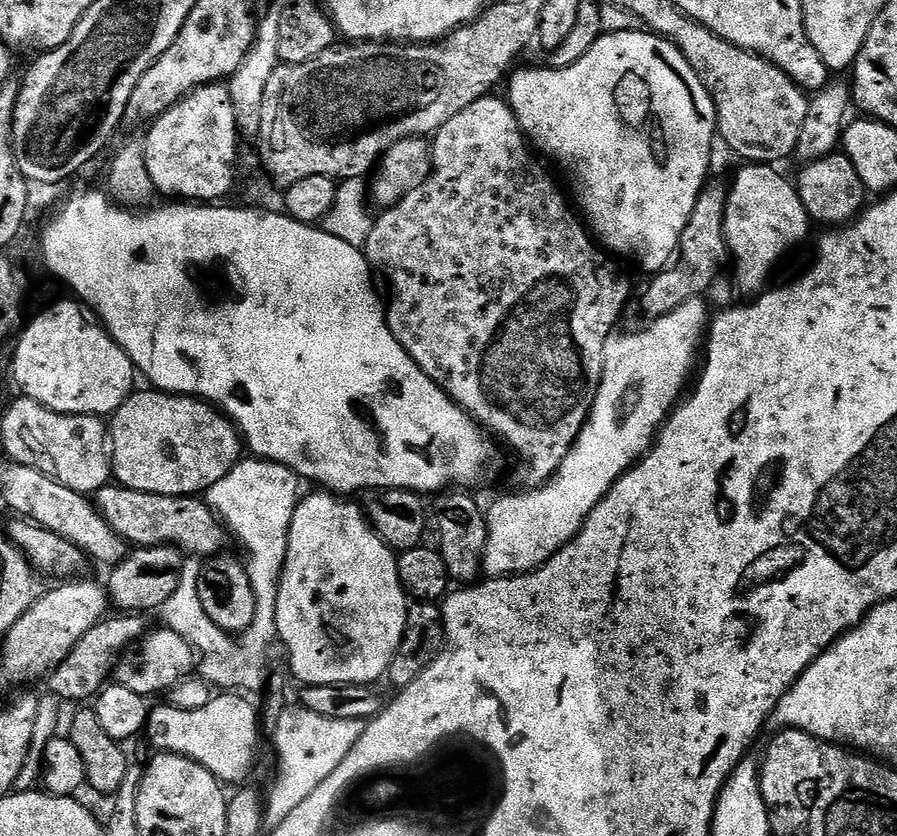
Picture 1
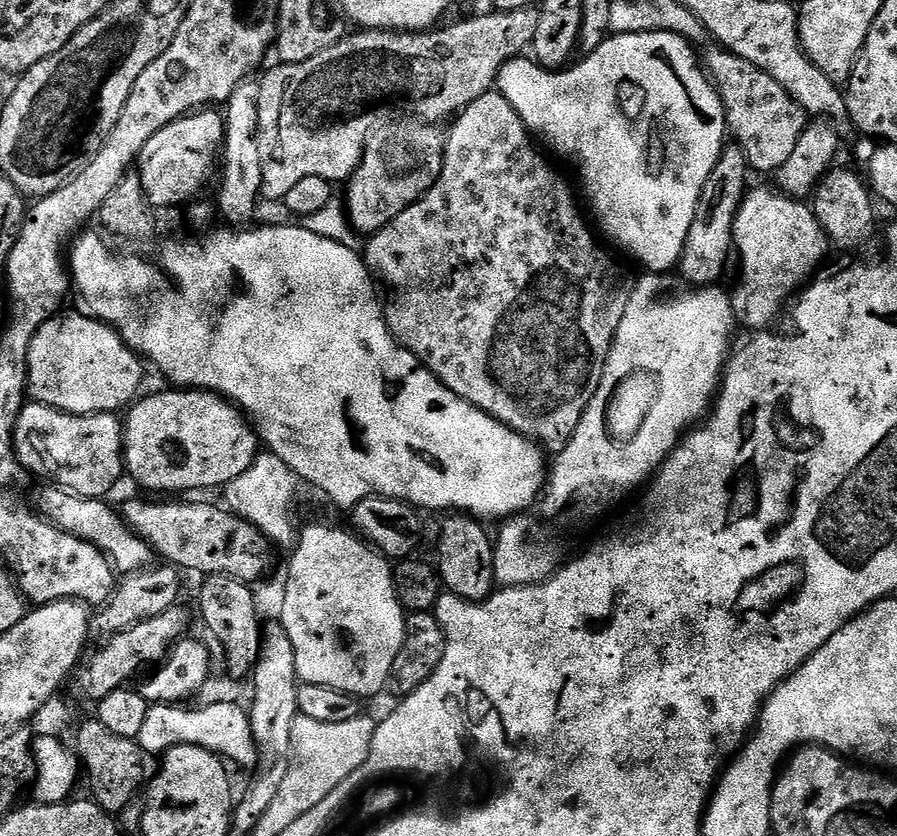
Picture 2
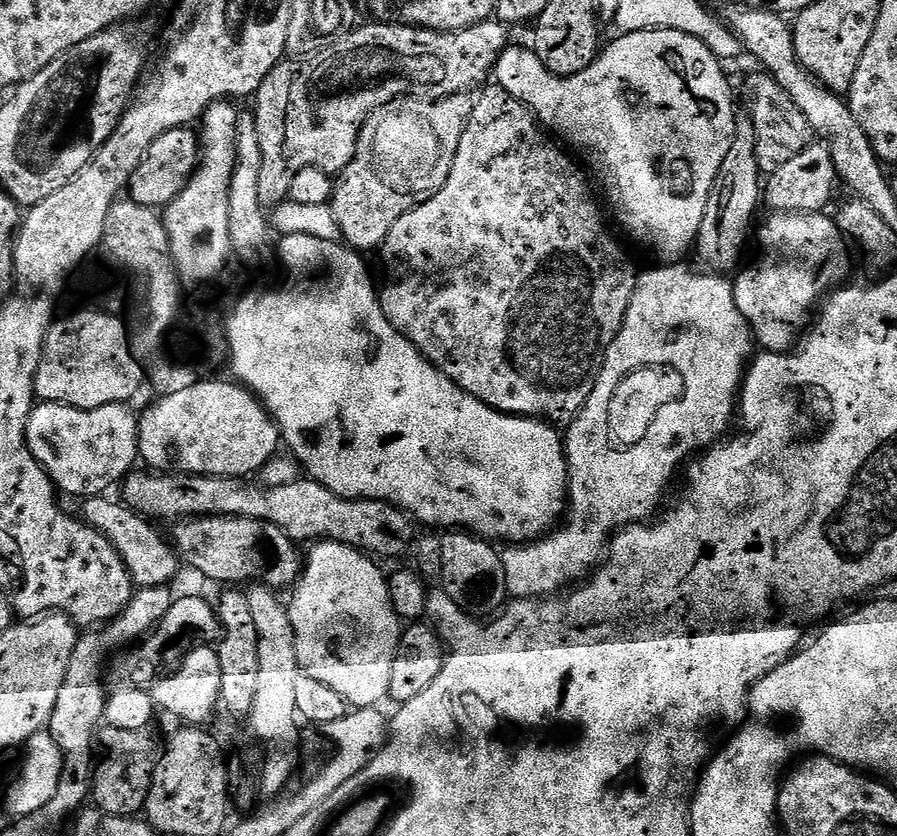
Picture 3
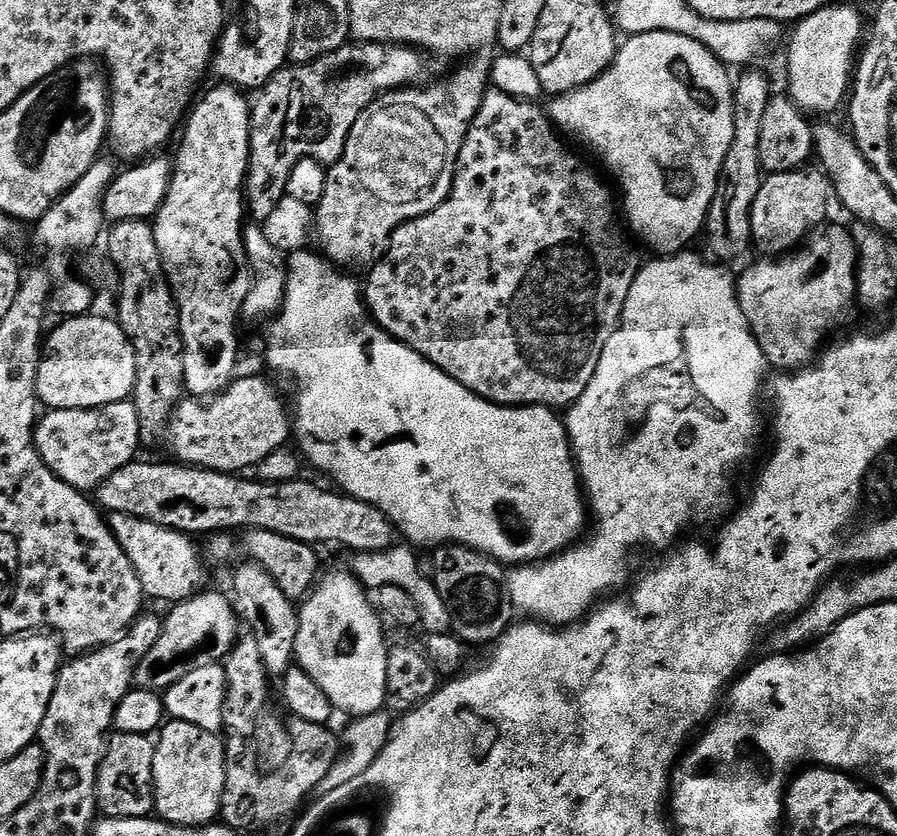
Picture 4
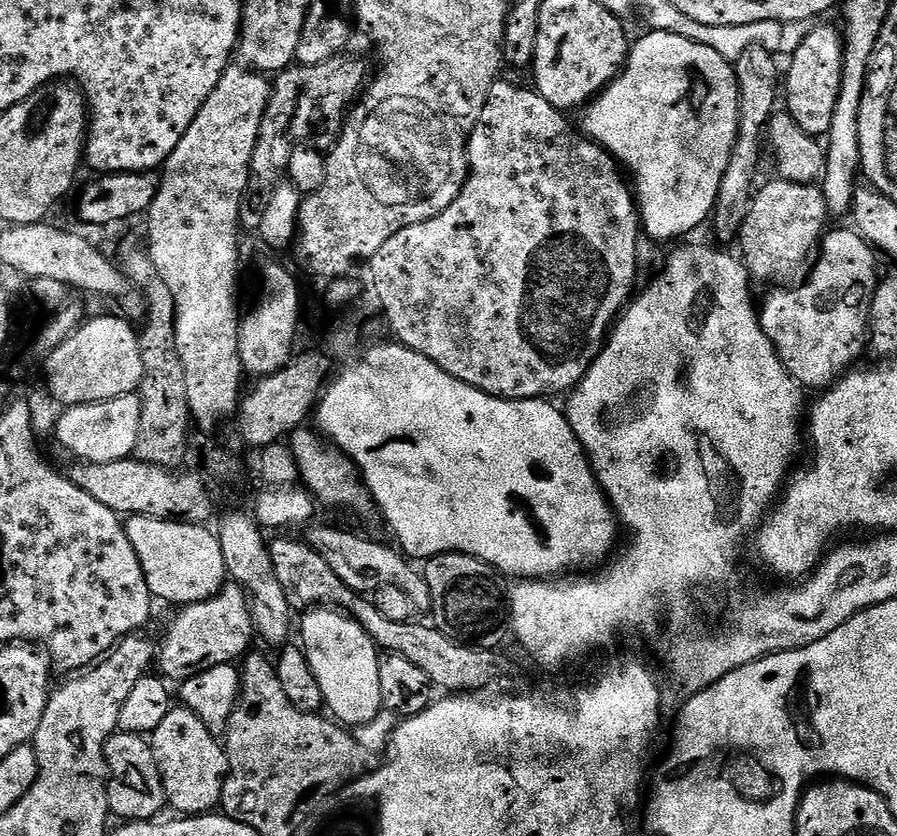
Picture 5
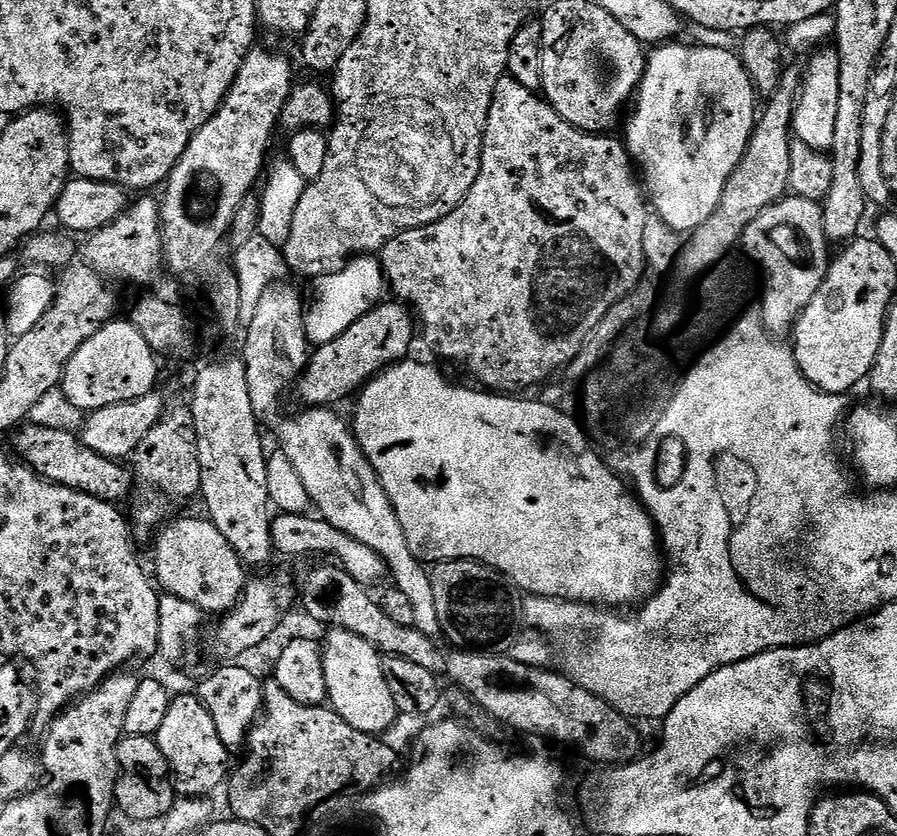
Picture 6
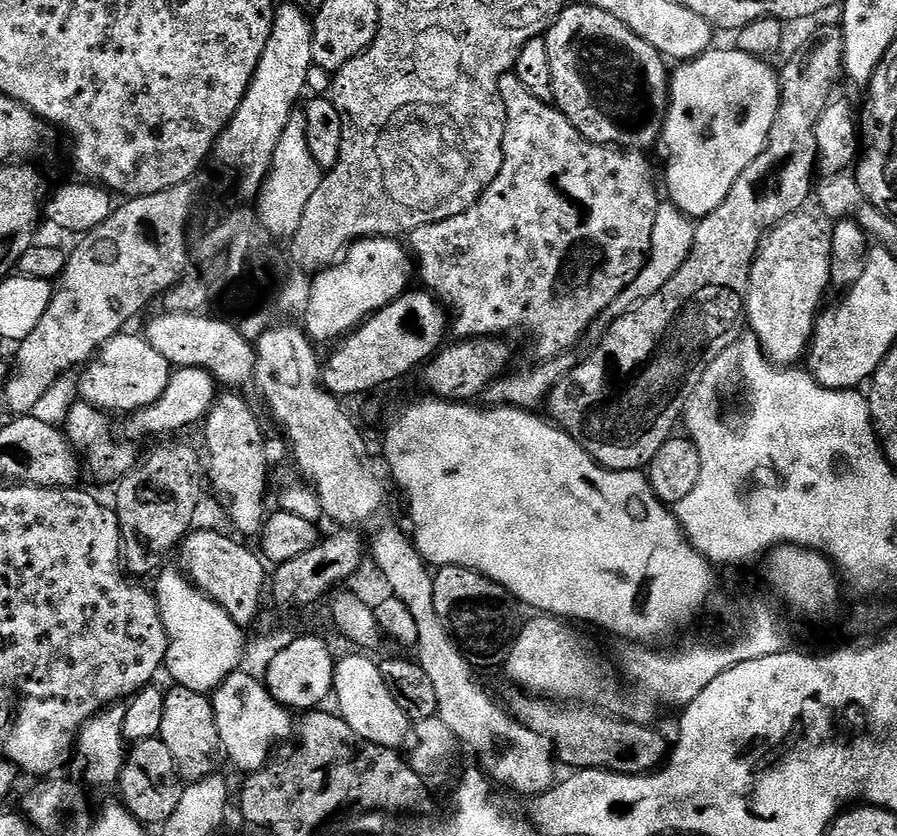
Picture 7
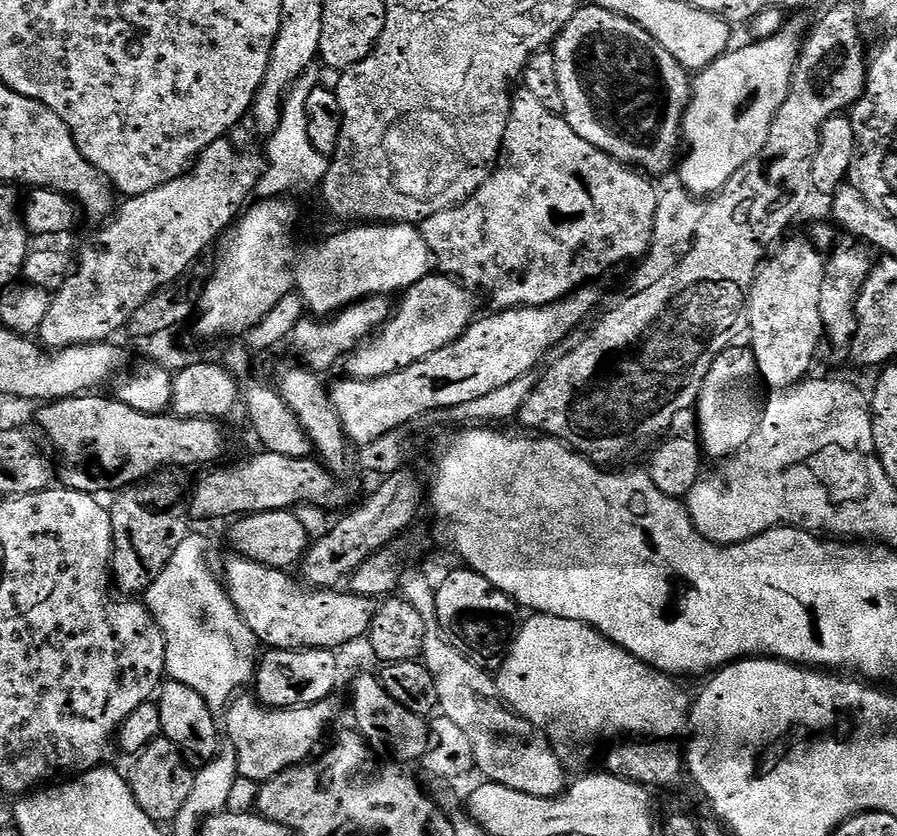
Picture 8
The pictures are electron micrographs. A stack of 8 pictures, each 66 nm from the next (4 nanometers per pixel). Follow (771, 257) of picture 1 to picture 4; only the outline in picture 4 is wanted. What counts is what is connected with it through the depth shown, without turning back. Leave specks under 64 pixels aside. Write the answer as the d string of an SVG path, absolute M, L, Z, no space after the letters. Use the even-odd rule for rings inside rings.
M829 223L823 229L813 231L795 250L780 254L777 260L760 260L744 273L739 273L736 297L746 314L748 328L754 334L758 346L762 346L764 357L776 370L799 370L809 367L817 359L816 347L824 340L824 331L836 324L857 303L856 275L858 257L856 243L847 227Z

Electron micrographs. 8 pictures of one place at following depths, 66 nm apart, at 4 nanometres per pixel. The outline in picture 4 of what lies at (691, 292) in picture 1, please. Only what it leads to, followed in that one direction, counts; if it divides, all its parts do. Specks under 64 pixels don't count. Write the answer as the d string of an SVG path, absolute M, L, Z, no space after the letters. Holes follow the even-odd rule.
M745 71L741 80L734 84L734 142L730 142L730 154L720 171L720 181L712 199L706 221L708 248L717 261L729 262L747 250L752 238L752 207L758 198L762 169L760 166L760 139L762 138L762 118L766 106L770 106L774 89L760 72Z

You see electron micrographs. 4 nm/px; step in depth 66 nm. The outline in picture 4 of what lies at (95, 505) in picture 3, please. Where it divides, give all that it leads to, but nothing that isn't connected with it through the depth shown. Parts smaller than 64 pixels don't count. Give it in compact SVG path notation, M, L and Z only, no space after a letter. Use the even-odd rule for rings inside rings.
M118 512L111 513L107 521L138 574L145 597L177 602L195 596L201 587L199 584L204 580L205 557L202 552L200 557L200 552L192 541L195 539L189 533L175 532L172 528Z

